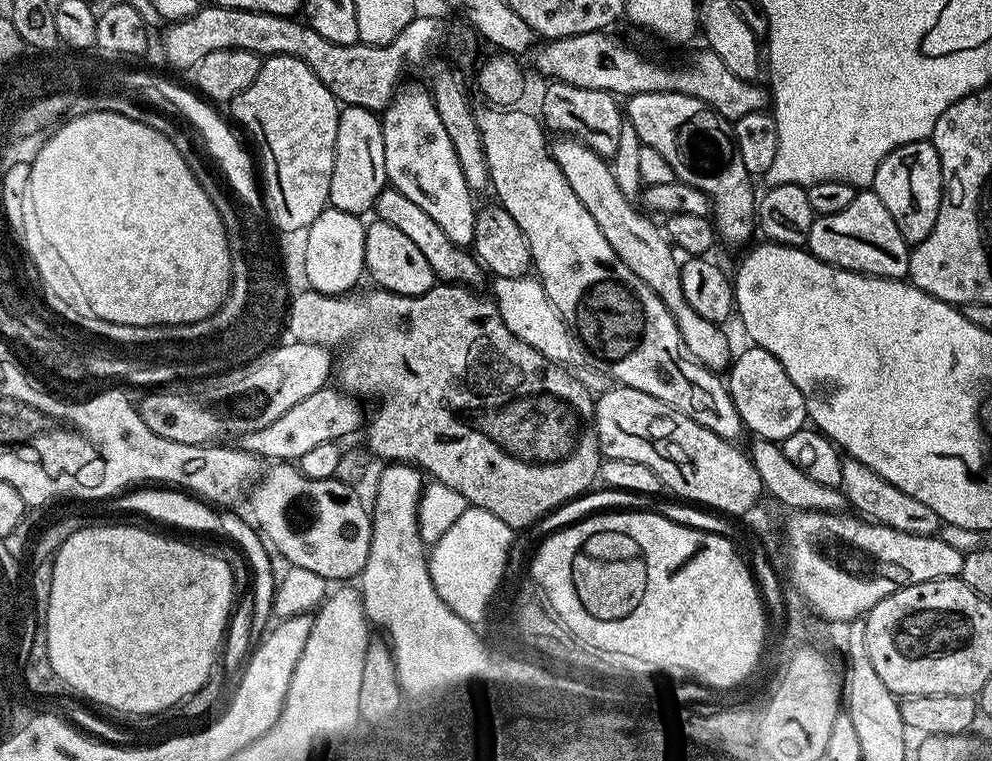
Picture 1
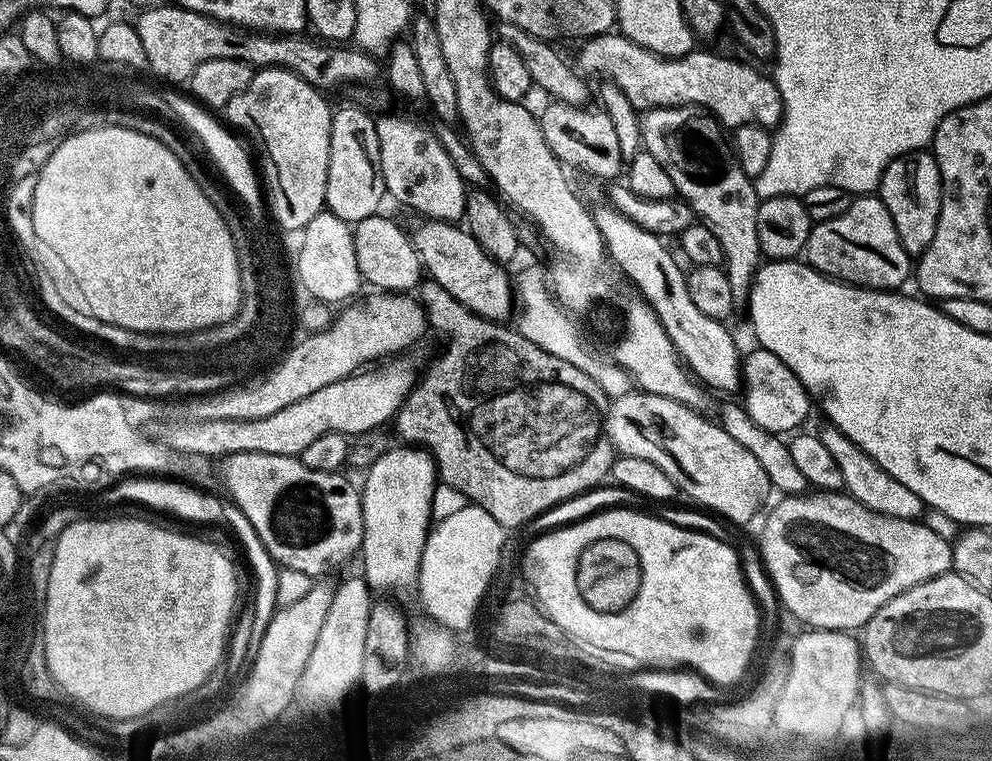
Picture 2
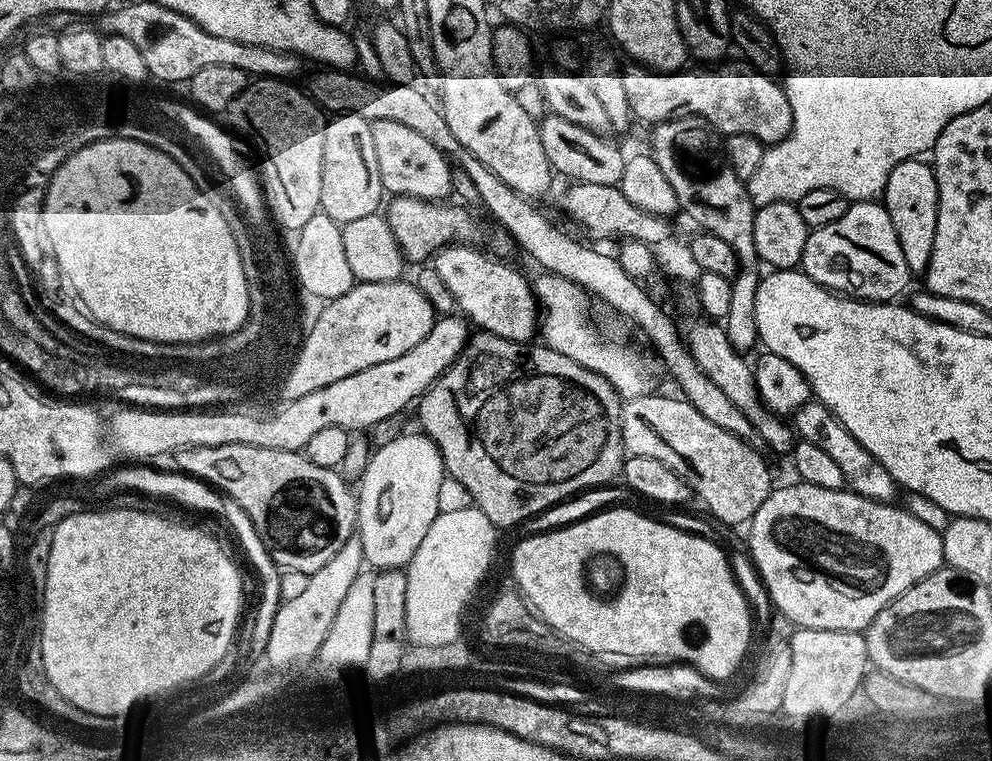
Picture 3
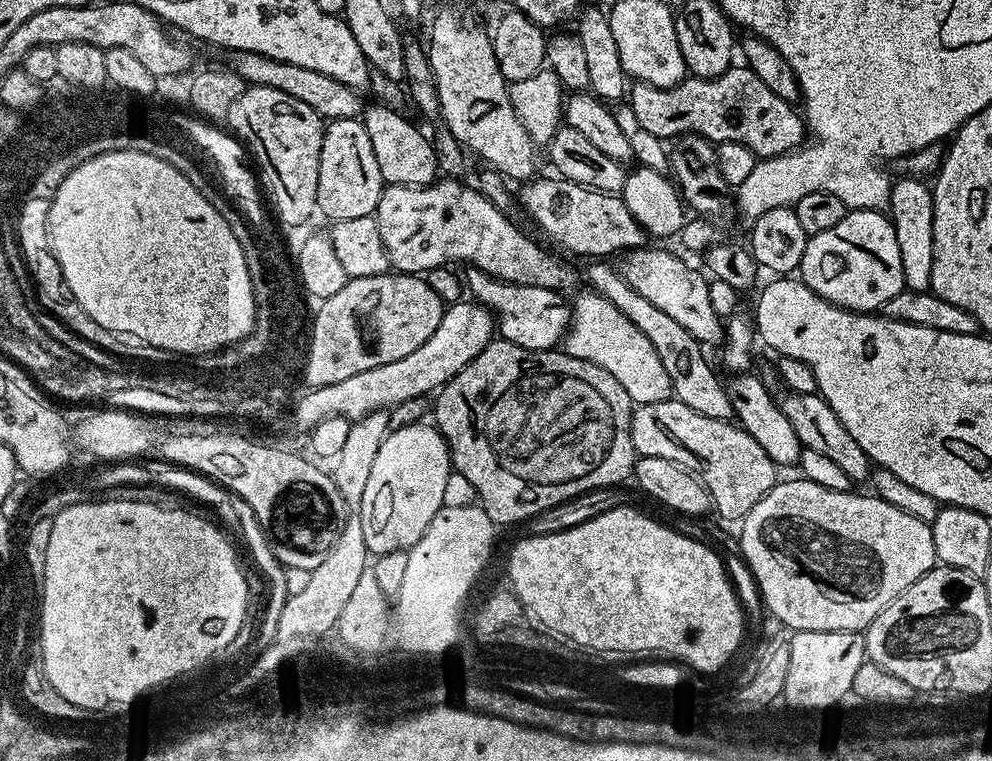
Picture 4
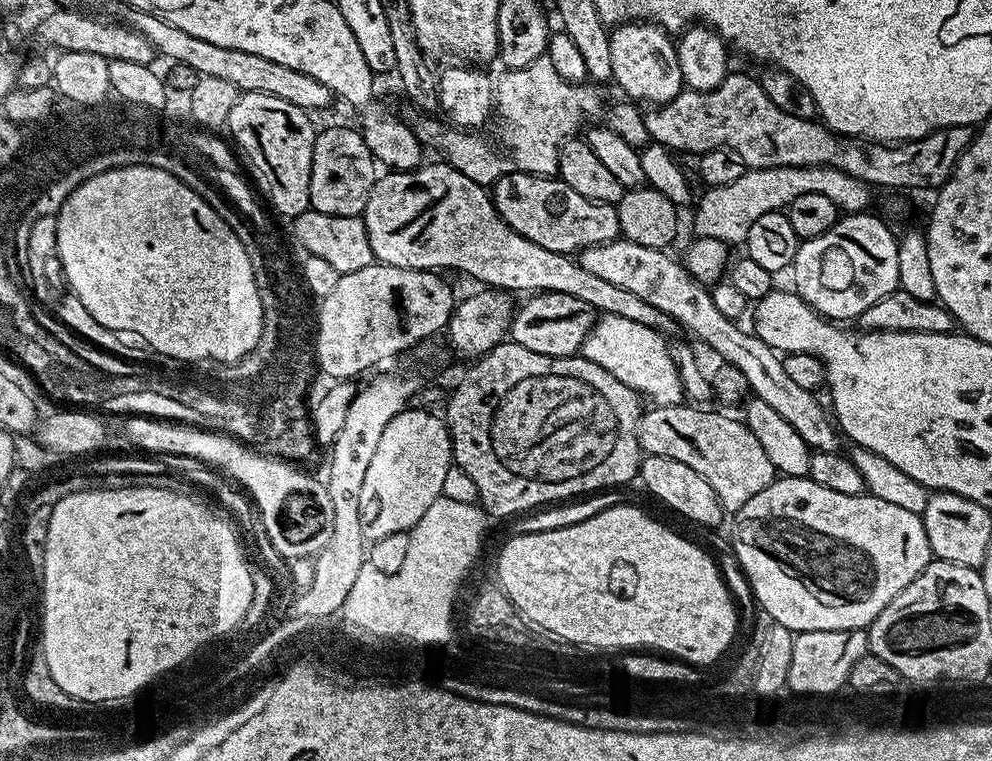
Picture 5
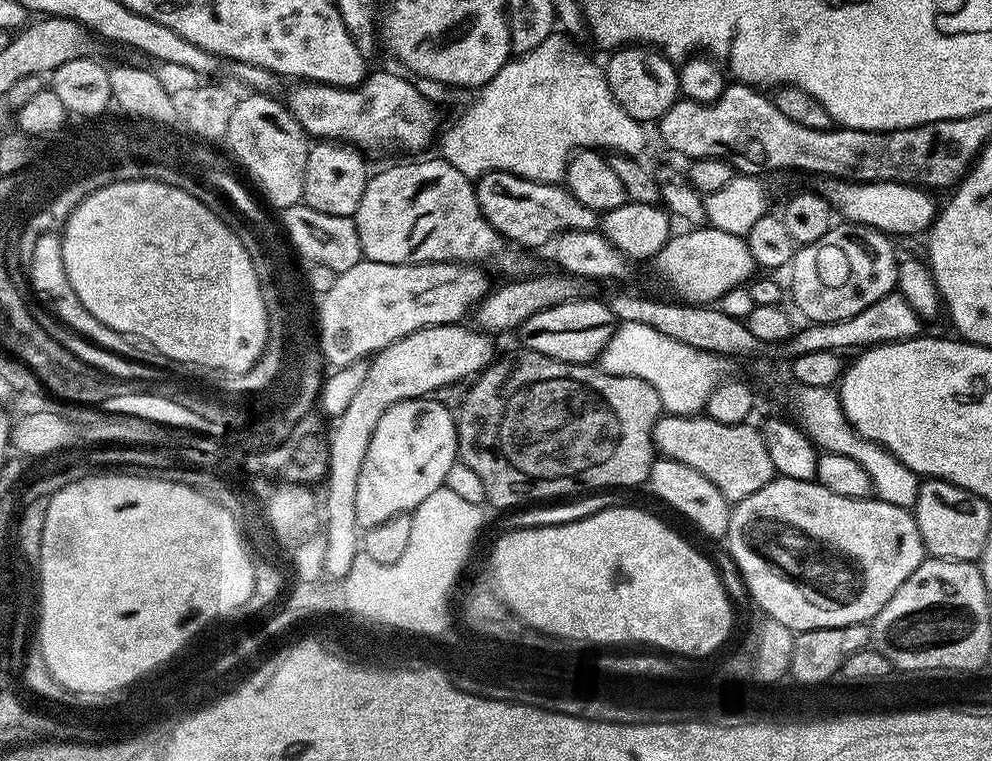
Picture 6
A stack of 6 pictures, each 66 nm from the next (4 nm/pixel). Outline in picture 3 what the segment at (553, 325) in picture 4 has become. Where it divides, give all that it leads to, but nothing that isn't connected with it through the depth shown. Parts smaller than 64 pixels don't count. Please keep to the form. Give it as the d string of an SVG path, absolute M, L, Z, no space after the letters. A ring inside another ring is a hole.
M472 244L449 246L437 252L434 267L438 278L442 278L446 290L454 298L456 308L477 329L521 342L531 341L536 328L538 332L542 312L538 307L536 293L530 280L518 269L479 252Z

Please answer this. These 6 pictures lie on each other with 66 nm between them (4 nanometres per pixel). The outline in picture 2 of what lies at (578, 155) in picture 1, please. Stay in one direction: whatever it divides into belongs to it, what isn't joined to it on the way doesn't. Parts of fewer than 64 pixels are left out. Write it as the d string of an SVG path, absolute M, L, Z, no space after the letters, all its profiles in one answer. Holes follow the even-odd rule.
M611 203L593 207L591 213L594 226L598 226L604 239L608 259L656 311L670 342L674 342L676 353L688 365L692 375L713 393L739 393L742 388L742 352L736 349L736 340L728 333L729 325L725 321L710 318L694 306L685 269L680 269L681 261L672 257L671 250L664 245L667 243L650 230L638 226L638 222L630 222L630 218Z

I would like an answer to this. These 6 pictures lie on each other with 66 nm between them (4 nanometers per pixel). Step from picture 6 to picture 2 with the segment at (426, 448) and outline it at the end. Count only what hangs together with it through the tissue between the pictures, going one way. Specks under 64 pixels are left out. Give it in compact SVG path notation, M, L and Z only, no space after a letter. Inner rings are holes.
M393 446L366 469L368 476L362 483L364 501L364 540L360 552L364 556L362 575L368 581L369 589L380 594L404 592L417 583L420 575L420 559L424 543L430 538L430 525L433 523L432 499L438 485L436 462L420 446Z

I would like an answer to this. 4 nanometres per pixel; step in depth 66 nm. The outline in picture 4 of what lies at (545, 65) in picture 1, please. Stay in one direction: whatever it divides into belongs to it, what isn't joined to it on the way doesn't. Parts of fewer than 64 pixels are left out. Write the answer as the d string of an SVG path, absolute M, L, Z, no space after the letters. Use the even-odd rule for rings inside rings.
M731 66L720 77L712 80L686 78L673 88L659 88L649 84L633 83L630 103L638 116L638 123L650 134L661 138L678 136L705 136L717 145L738 142L757 158L784 156L792 152L806 136L806 120L793 105L773 94L746 66Z

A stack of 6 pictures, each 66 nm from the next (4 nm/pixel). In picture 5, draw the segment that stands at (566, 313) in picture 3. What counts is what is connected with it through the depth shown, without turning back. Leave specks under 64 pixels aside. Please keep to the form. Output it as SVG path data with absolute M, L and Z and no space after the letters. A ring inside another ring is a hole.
M604 314L597 319L596 327L584 340L582 354L590 362L602 366L602 370L614 374L614 378L618 378L618 382L626 382L626 386L635 389L641 397L649 396L653 400L651 402L653 405L679 404L685 399L684 387L670 351L669 341L664 340L667 339L661 333L650 326L642 326L642 322L630 322L630 318Z

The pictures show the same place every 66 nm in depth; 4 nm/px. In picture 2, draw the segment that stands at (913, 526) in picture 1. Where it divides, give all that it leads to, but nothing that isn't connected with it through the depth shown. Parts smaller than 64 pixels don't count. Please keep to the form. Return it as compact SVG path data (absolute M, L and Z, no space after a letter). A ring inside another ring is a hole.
M824 426L824 429L819 429L818 435L826 450L830 450L834 462L838 462L838 470L842 470L843 491L847 495L862 502L862 506L878 514L886 514L890 518L920 520L923 517L926 505L922 502L922 498L918 498L914 490L906 490L906 486L898 482L898 478L890 478L890 474L886 474L886 470L882 470L882 466L878 466L878 462L874 462L870 454L866 454L857 444L850 442L850 438L842 434L842 430Z

